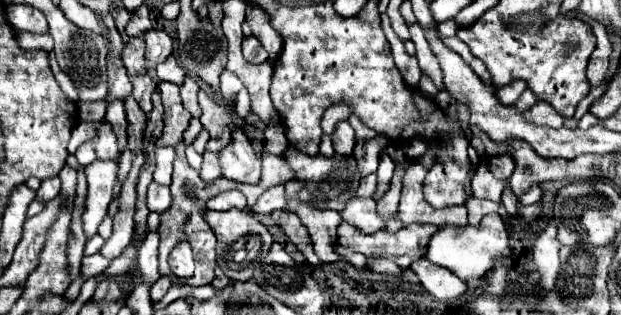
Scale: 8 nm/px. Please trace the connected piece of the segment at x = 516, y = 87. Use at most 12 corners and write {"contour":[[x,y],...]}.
{"contour":[[521,80],[499,88],[497,96],[503,104],[511,106],[527,88]]}

